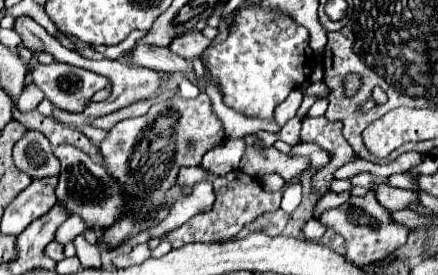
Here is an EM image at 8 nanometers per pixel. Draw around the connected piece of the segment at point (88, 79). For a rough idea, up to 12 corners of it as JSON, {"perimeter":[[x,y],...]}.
{"perimeter":[[64,63],[32,65],[32,81],[58,109],[82,113],[110,81]]}

